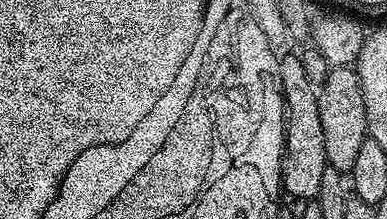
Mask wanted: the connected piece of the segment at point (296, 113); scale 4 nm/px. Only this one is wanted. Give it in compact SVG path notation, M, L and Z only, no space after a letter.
M283 57L279 63L281 71L281 87L283 88L283 101L286 109L284 123L284 151L281 162L281 189L284 194L291 197L300 197L300 202L307 203L315 199L321 189L321 175L328 166L325 155L325 135L321 132L321 111L319 110L319 94L316 82L311 82L307 69L299 57Z

